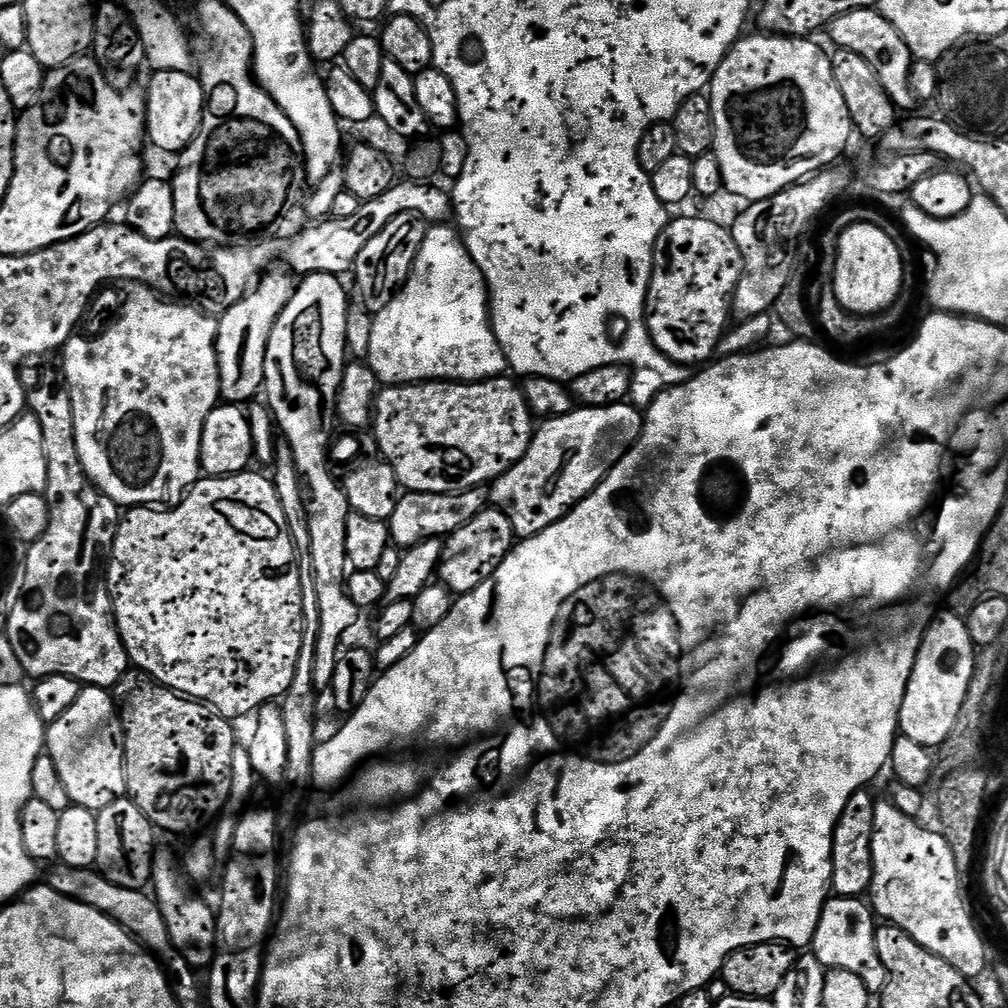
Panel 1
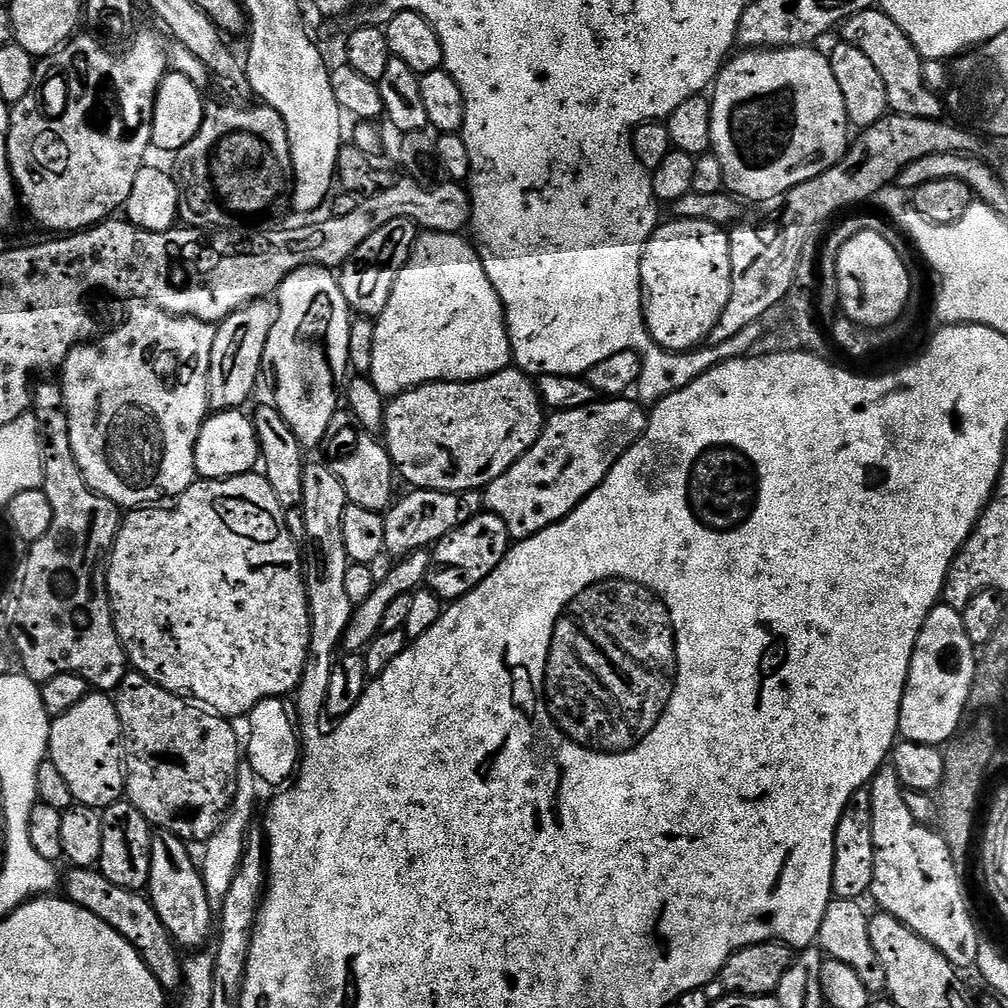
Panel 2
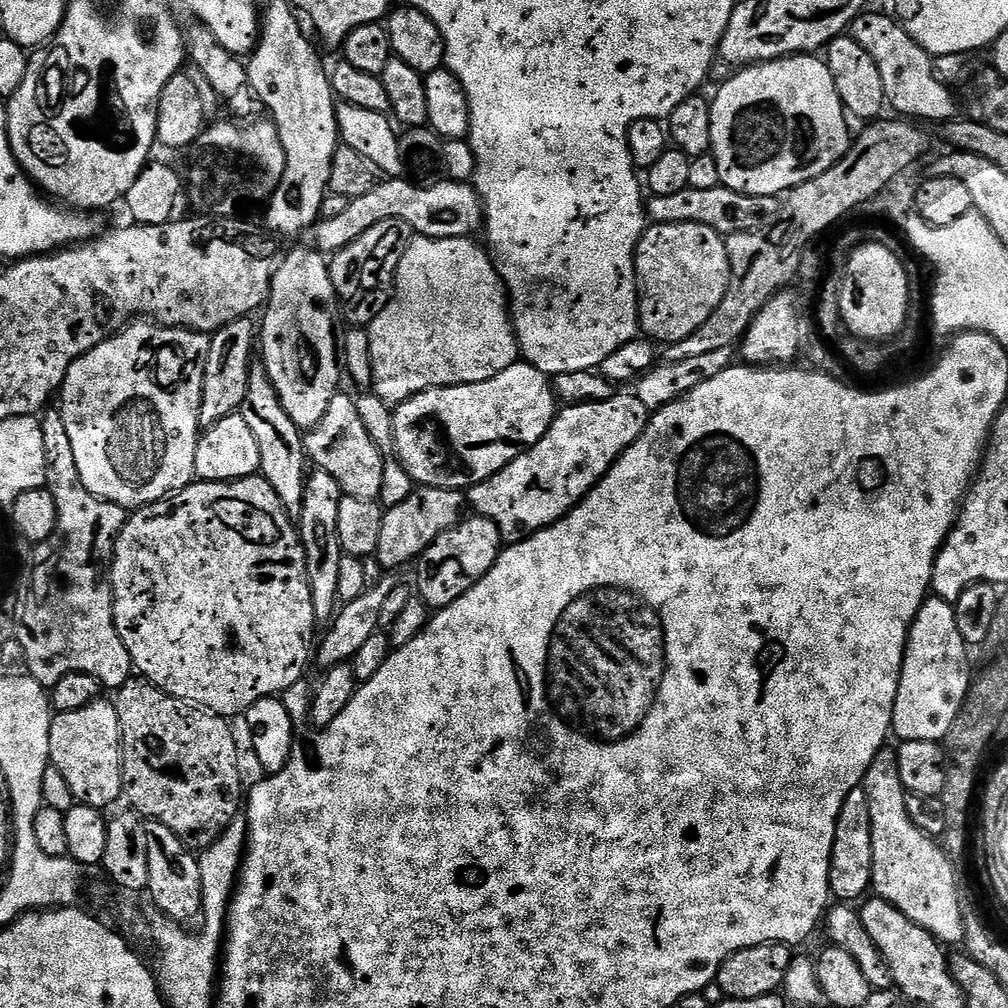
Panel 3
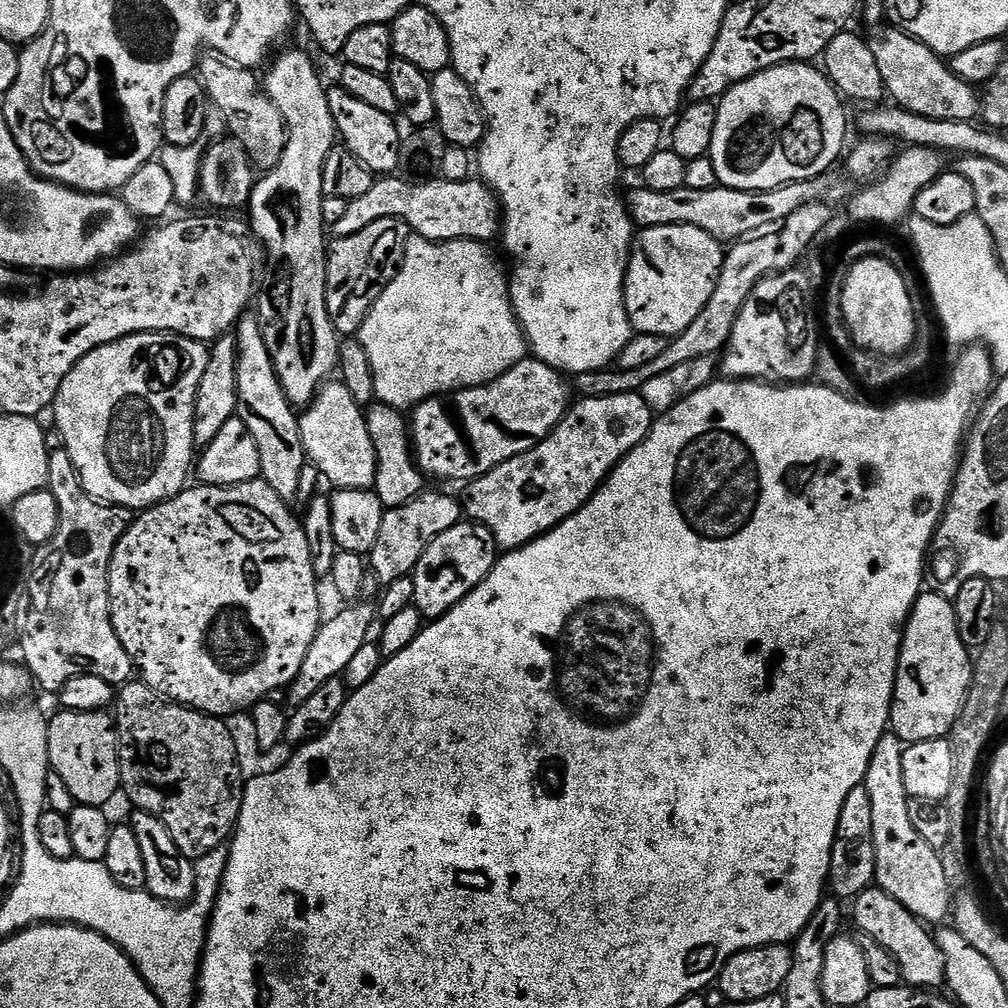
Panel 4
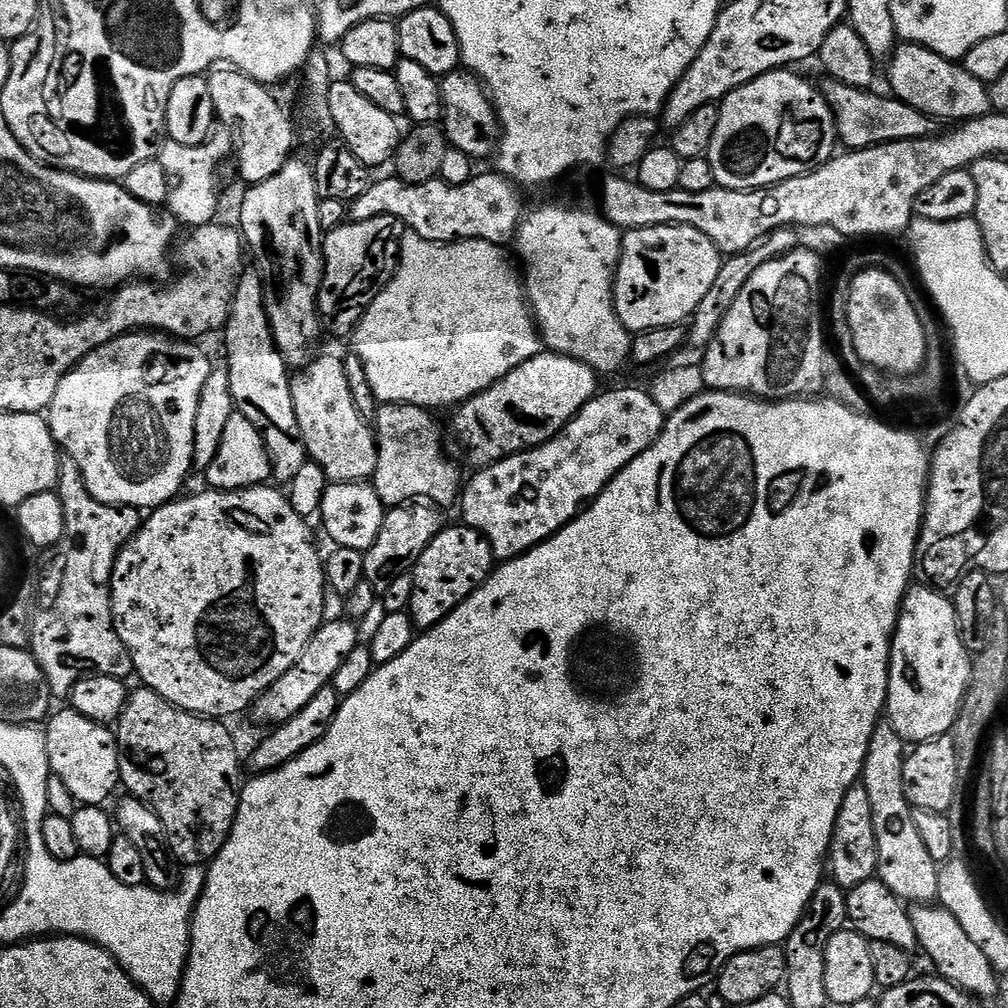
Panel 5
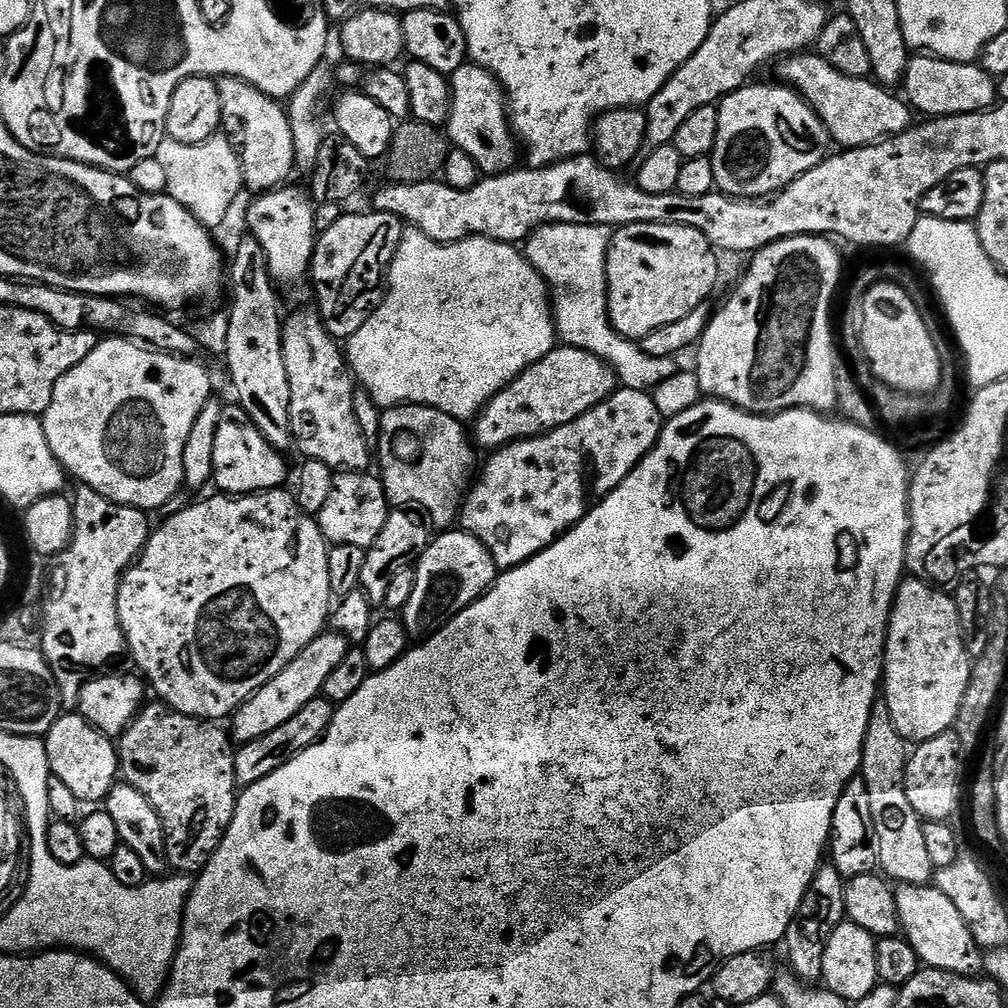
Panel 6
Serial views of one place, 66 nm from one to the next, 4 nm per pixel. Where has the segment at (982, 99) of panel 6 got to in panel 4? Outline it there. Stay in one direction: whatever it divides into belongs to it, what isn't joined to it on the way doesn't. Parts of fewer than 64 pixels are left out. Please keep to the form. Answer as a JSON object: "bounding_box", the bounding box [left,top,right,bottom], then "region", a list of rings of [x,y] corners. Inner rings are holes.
{"bounding_box":[867,26,980,122],"region":[[[880,26],[875,29],[873,36],[867,37],[870,50],[874,50],[874,58],[878,62],[878,70],[882,70],[885,93],[892,96],[893,105],[905,108],[907,112],[922,114],[926,118],[942,118],[950,122],[975,121],[980,116],[980,97],[973,85],[952,72],[951,67],[930,46],[921,40],[915,40],[909,32],[902,32],[895,26]]]}

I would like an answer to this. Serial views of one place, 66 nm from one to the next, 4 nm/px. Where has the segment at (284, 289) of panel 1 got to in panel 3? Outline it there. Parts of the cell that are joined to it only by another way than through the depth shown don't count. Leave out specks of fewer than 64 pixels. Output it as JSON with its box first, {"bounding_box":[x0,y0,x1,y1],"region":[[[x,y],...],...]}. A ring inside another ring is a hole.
{"bounding_box":[200,319,258,430],"region":[[[251,319],[230,322],[211,337],[210,354],[206,358],[206,370],[202,382],[202,402],[200,403],[200,426],[207,430],[227,416],[237,415],[248,398],[250,370],[254,363],[252,347],[258,344],[258,328]]]}

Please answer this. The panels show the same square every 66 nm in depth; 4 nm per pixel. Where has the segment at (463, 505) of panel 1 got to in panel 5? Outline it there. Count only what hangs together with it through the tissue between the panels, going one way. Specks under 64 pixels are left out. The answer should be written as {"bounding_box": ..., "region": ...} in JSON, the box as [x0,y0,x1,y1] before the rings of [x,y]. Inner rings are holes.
{"bounding_box":[364,502,446,594],"region":[[[412,502],[385,511],[382,530],[378,530],[374,546],[370,546],[370,550],[364,553],[364,580],[374,586],[377,594],[383,594],[394,578],[411,573],[430,542],[434,542],[434,538],[446,527],[443,515],[445,513],[439,507],[427,502]]]}

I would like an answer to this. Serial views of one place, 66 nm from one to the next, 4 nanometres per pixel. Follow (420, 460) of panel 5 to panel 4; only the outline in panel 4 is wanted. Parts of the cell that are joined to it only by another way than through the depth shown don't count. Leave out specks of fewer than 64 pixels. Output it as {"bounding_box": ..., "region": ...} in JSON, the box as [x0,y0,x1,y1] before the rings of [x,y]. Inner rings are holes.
{"bounding_box":[366,403,425,509],"region":[[[373,403],[366,412],[370,442],[374,442],[376,451],[376,487],[378,498],[383,502],[385,509],[397,508],[406,501],[413,500],[425,491],[425,473],[416,462],[413,451],[413,438],[410,435],[410,424],[405,413],[388,404]]]}

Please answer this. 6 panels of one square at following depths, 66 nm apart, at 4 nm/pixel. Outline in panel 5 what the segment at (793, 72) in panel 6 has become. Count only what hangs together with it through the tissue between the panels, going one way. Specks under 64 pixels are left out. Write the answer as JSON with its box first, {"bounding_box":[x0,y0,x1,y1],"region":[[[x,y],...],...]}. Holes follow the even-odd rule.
{"bounding_box":[822,79,937,149],"region":[[[829,79],[828,85],[823,85],[822,91],[826,102],[832,107],[836,119],[836,135],[844,140],[849,149],[870,148],[873,144],[889,144],[899,140],[913,140],[923,136],[933,135],[937,131],[937,121],[931,116],[914,110],[914,106],[906,106],[891,95],[879,96],[876,90],[851,88],[839,84],[837,80]]]}

